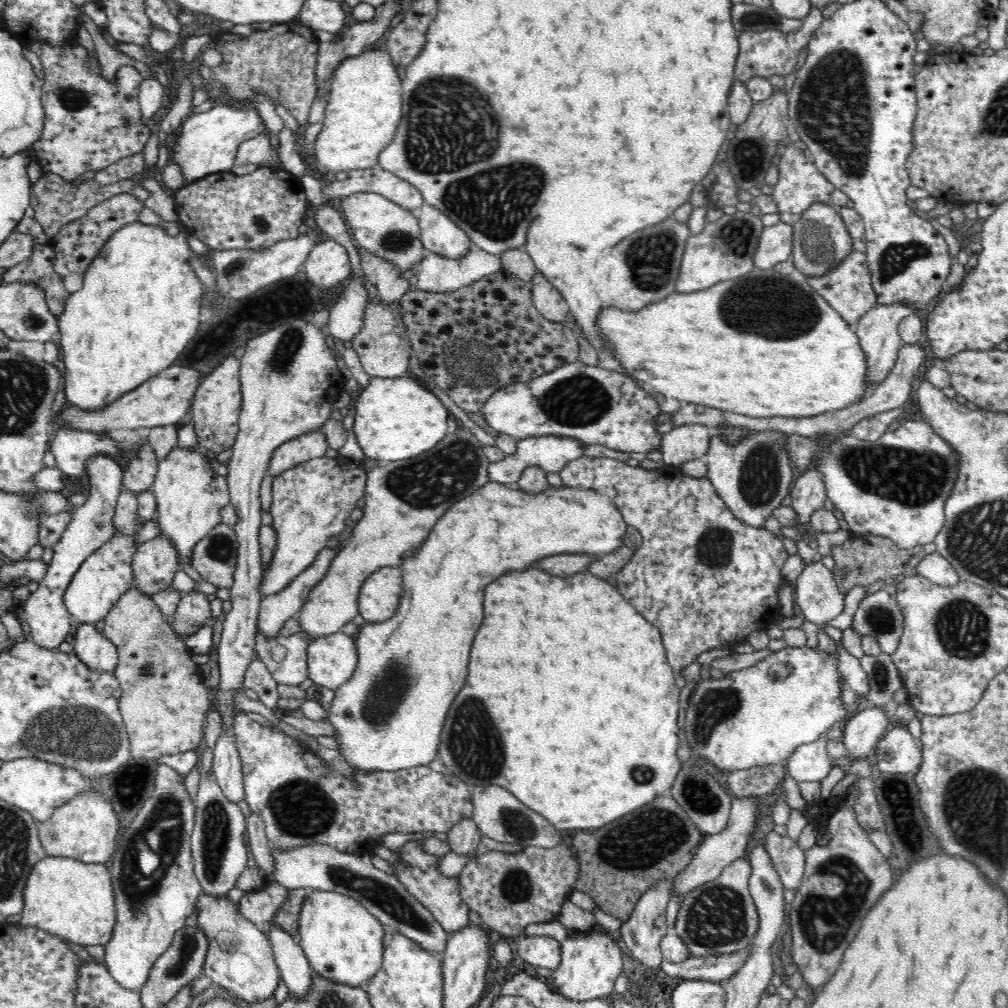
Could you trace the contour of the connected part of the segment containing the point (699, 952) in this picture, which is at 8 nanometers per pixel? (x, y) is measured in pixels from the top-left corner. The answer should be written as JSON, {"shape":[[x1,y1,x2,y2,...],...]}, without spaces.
{"shape":[[743,858,725,867,722,875,685,894,677,914,675,929,689,955,708,957,738,953,747,948,759,929,759,916,751,892,751,865]]}

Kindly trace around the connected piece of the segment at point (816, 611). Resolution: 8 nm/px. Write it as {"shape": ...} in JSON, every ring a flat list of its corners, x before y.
{"shape":[[805,563,805,567,795,584,795,600,802,610,805,620,827,626,844,610,845,597,837,582,826,566,817,563]]}

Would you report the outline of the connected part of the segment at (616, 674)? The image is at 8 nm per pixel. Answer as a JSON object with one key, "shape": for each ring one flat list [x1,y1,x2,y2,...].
{"shape":[[539,565,526,569,512,569,489,581,484,588,484,620,473,634,470,674,462,692,449,702,437,742,436,756,442,760,447,772,469,786,484,787,496,784,508,789,520,803,535,809,536,813,552,822,558,831,584,831,602,828,628,812,634,812,658,796,670,794,674,778,684,764,678,758,676,747,676,714,680,712,680,687,676,684,674,670,667,661,667,654,660,631,652,626,629,604,616,587,594,576,589,570,568,577,555,576]]}

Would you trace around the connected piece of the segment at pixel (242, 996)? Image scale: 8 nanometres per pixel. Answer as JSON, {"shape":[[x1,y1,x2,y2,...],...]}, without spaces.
{"shape":[[205,892,197,894,193,909,199,907,197,928,206,938,206,956,204,956,202,974,212,979,217,987,225,990,231,998,254,1004,264,998,272,998,281,978,268,934,258,930,256,925,239,912,238,903,234,904,227,894,220,898,208,896]]}

